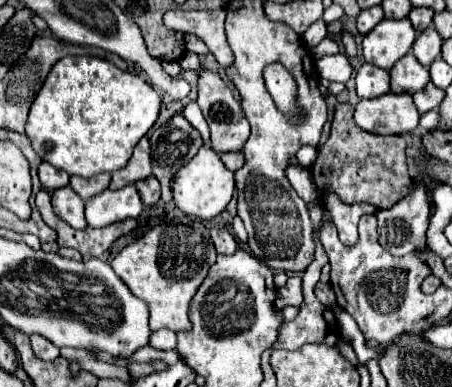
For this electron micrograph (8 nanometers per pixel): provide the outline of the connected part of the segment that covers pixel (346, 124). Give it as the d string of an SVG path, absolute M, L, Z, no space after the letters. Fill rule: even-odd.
M336 104L330 138L318 146L318 158L310 168L314 184L324 196L328 190L336 192L344 202L368 202L376 208L390 208L410 190L412 178L406 164L406 140L402 136L376 136L362 132L352 120L354 106Z

